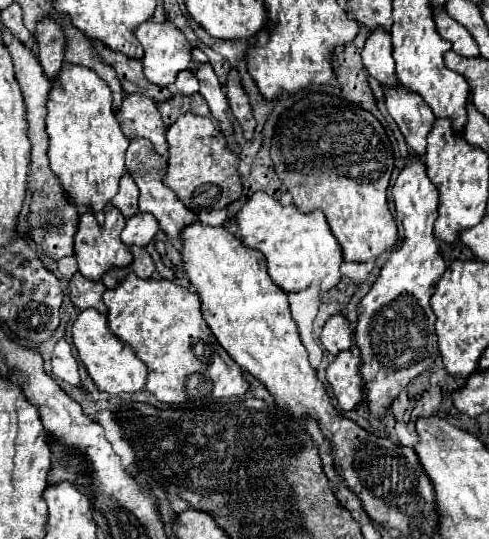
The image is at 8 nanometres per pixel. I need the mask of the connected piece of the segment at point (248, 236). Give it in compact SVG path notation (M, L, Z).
M255 192L235 214L235 222L241 242L265 254L271 280L287 294L305 290L309 286L319 286L321 292L327 292L339 282L339 266L343 256L323 212L317 210L313 214L301 214L293 204L281 206L265 192Z

